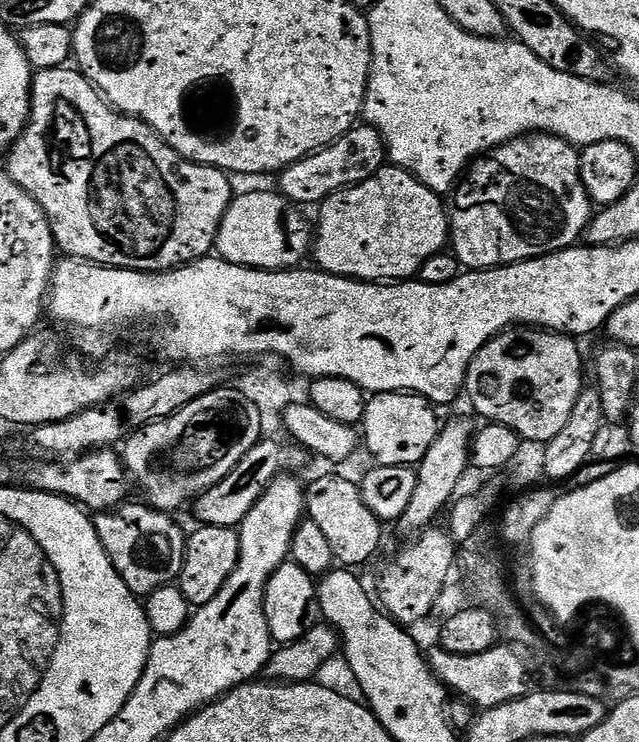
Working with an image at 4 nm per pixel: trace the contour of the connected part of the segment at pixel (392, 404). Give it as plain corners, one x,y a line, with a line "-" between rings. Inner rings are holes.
382,392
373,395
366,406
366,414
362,421
362,444
368,447
379,467
398,466
411,468
418,466
422,458
434,446
436,436
442,427
436,421
437,409
431,400
410,392

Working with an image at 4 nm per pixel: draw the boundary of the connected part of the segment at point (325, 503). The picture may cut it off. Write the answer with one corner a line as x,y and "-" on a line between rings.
320,476
306,488
306,516
326,534
330,542
330,550
334,550
336,564
348,570
359,569
359,564
364,564
380,548
380,539
384,536
385,525
376,517
374,510
366,506
360,493
359,483
354,479
347,480
344,476

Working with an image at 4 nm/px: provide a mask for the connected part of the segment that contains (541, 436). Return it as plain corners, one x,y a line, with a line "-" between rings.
513,326
495,336
470,362
468,376
464,379
466,400
485,421
501,424
520,435
521,441
533,440
547,444
570,422
570,410
578,402
580,393
586,387
584,381
584,360
573,337
562,332
550,332
531,326

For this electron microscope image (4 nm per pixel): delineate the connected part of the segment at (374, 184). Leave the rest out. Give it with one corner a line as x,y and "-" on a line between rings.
385,166
378,174
374,174
369,180
363,180
360,184
354,184
350,188
343,188
329,196
323,204
319,205
320,221
314,224
314,256
316,252
315,267
322,272
330,272
334,276
347,276
349,280
362,280
365,282
404,282
415,277
420,268
432,256
443,253
450,244
450,212
442,201
441,193
430,190
419,180
417,176
411,176
406,170
395,166

